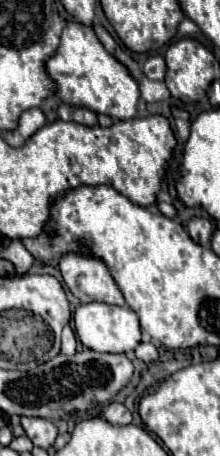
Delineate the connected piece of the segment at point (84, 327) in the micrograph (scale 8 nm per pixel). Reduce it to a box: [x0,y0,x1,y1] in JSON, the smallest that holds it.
[74,303,140,353]

